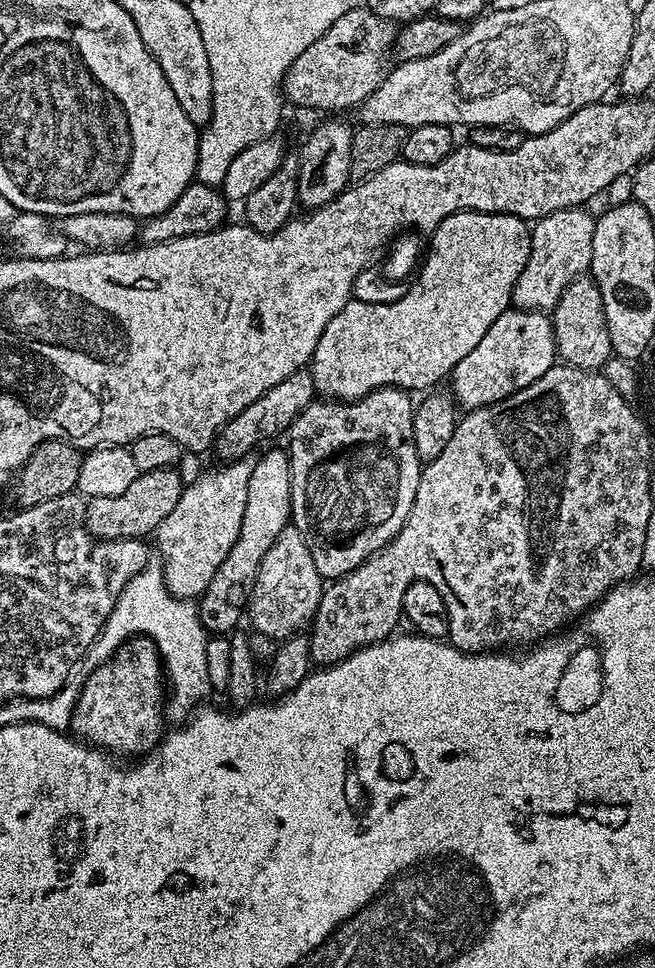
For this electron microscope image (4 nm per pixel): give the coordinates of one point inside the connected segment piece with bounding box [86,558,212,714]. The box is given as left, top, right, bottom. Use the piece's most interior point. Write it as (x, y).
(146, 608)

